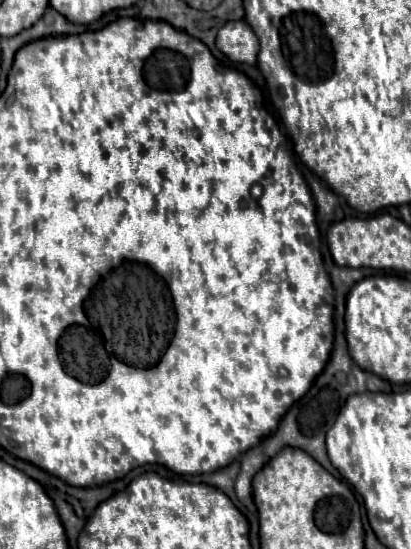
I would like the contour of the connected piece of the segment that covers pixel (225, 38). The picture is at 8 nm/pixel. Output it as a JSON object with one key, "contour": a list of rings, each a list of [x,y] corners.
{"contour":[[[229,21],[217,33],[217,47],[231,61],[253,65],[257,61],[259,39],[245,21]]]}

